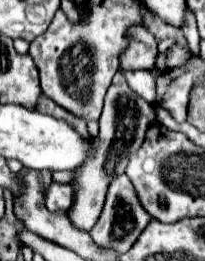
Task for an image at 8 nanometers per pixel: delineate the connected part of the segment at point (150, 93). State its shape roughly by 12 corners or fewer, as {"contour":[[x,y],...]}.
{"contour":[[146,70],[124,72],[128,86],[146,102],[156,100],[156,76]]}

